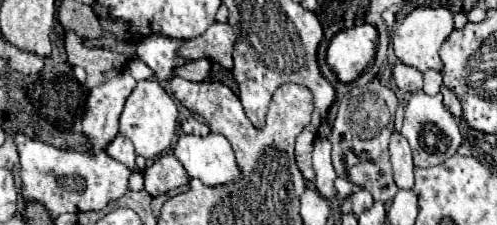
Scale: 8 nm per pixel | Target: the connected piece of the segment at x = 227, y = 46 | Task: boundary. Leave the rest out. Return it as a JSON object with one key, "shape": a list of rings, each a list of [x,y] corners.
{"shape":[[[213,23],[203,35],[185,41],[181,47],[181,55],[189,59],[211,59],[221,63],[225,69],[233,69],[233,45],[235,45],[235,31],[229,23]]]}

